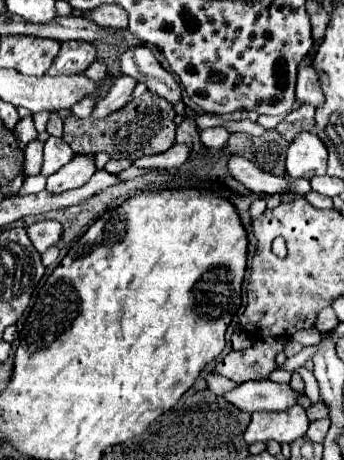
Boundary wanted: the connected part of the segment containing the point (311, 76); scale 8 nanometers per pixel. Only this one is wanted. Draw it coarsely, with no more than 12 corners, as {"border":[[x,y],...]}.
{"border":[[305,55],[297,73],[297,101],[313,109],[323,105],[321,77],[313,55]]}

